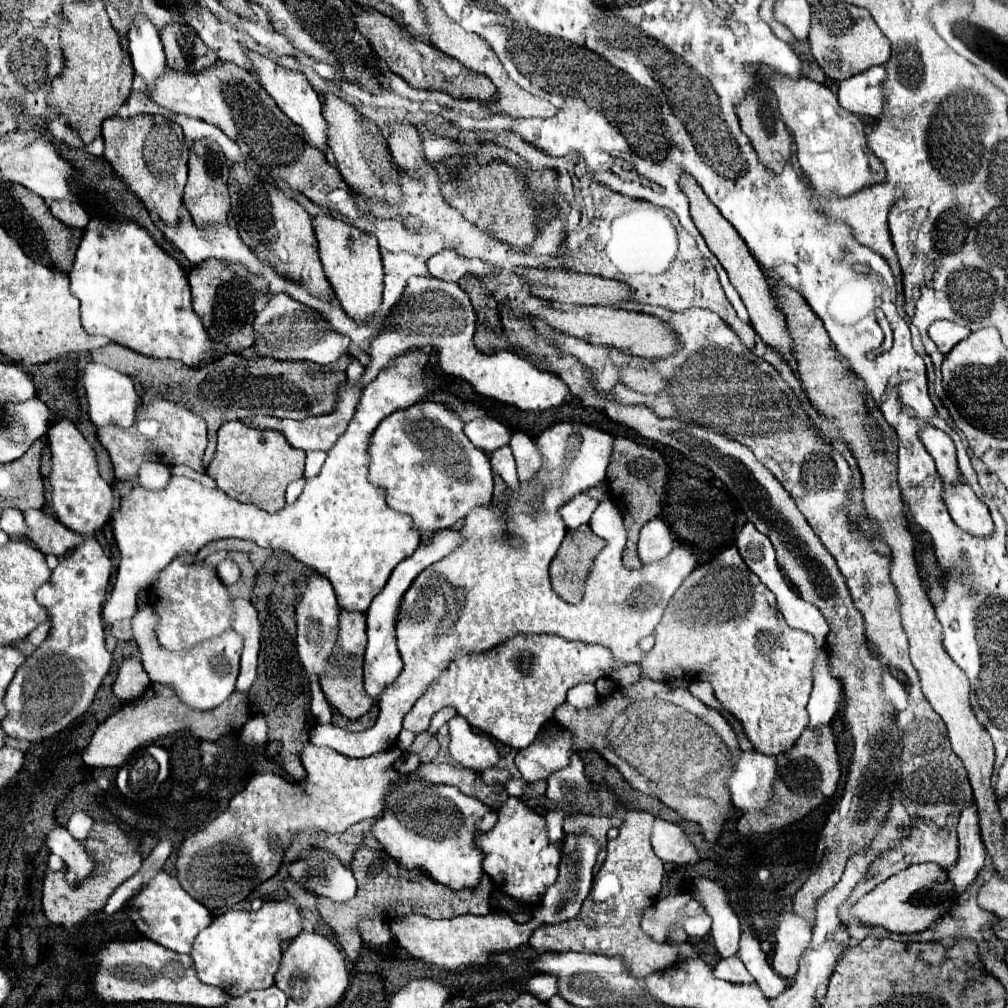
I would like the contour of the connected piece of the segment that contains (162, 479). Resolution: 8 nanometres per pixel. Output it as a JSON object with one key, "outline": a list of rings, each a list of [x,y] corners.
{"outline":[[[146,461],[139,470],[140,484],[149,490],[159,490],[166,487],[166,481],[170,479],[170,471],[162,463]]]}

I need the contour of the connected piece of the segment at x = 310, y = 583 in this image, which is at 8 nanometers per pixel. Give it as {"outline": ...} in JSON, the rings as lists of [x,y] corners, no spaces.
{"outline":[[[310,575],[304,581],[296,583],[302,591],[302,597],[296,605],[296,621],[298,621],[298,639],[296,639],[296,647],[298,647],[298,655],[302,665],[306,667],[308,673],[320,675],[324,671],[326,659],[332,653],[332,647],[336,643],[336,635],[338,635],[338,603],[332,591],[330,581],[326,581],[320,575]]]}

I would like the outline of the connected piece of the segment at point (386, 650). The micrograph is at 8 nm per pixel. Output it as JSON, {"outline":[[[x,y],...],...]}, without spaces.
{"outline":[[[446,531],[446,533],[438,533],[438,537],[434,537],[434,541],[430,541],[430,545],[420,545],[412,557],[408,557],[406,561],[398,563],[396,569],[392,571],[386,587],[382,589],[382,593],[378,593],[366,613],[366,625],[368,625],[368,647],[366,647],[366,657],[364,657],[364,689],[370,693],[372,699],[378,699],[378,693],[390,685],[402,671],[402,659],[400,653],[396,649],[396,621],[398,621],[398,609],[402,603],[402,597],[406,593],[406,589],[412,585],[412,581],[416,579],[416,575],[426,569],[428,565],[440,561],[442,557],[446,557],[450,551],[454,551],[458,547],[460,541],[460,533],[458,531]]]}

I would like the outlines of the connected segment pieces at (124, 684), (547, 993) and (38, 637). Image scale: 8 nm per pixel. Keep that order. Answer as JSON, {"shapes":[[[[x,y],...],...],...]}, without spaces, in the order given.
{"shapes":[[[[136,653],[120,665],[116,683],[114,683],[114,693],[124,701],[132,701],[132,699],[138,699],[148,685],[150,685],[150,679],[146,677],[146,671],[142,669],[140,657]]],[[[530,977],[526,983],[526,993],[536,997],[538,1001],[548,1001],[552,995],[556,995],[558,985],[554,985],[552,977]]],[[[42,623],[42,625],[38,625],[38,627],[28,635],[28,641],[30,641],[32,645],[36,645],[36,647],[38,647],[38,645],[46,639],[48,631],[50,631],[50,623]]]]}

